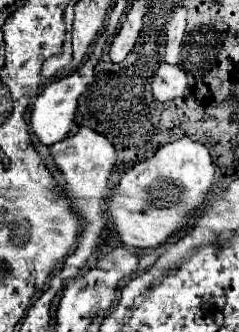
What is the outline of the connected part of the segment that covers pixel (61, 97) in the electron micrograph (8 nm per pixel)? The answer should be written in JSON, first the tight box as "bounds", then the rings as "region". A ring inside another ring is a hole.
{"bounds":[29,49,99,145],"region":[[[95,49],[91,53],[91,57],[85,61],[85,65],[81,65],[77,71],[73,71],[71,75],[67,75],[63,79],[57,79],[57,81],[49,83],[41,91],[37,101],[33,103],[33,111],[31,111],[31,119],[29,121],[31,121],[33,133],[39,137],[39,141],[43,145],[53,145],[53,143],[65,139],[67,133],[71,131],[73,119],[75,119],[75,111],[77,111],[77,99],[87,89],[87,85],[93,81],[93,69],[95,69],[97,61],[99,61],[99,49]]]}

